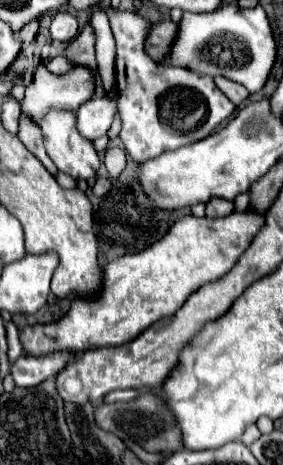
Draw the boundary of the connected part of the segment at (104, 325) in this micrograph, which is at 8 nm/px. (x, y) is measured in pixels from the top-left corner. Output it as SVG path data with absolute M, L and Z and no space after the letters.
M256 209L220 219L180 217L156 245L110 261L104 269L104 289L96 299L74 299L70 311L58 323L20 329L24 351L30 355L54 351L80 353L86 349L124 345L136 339L148 325L180 309L192 291L226 275L250 247L256 233L264 227L264 221L264 215Z

